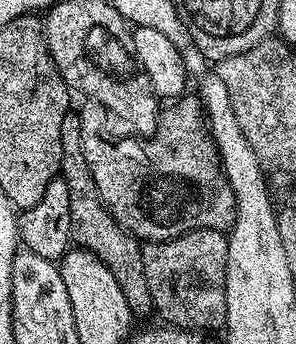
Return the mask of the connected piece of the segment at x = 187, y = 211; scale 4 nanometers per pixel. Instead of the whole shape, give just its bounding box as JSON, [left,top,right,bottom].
[77,98,234,242]

